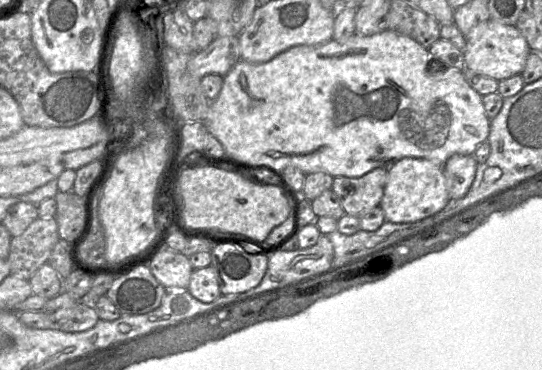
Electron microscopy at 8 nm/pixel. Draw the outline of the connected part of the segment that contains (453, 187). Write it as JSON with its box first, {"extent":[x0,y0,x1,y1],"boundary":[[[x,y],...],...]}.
{"extent":[441,154,477,199],"boundary":[[[454,154],[441,166],[451,199],[463,197],[474,180],[477,162],[473,155]]]}

